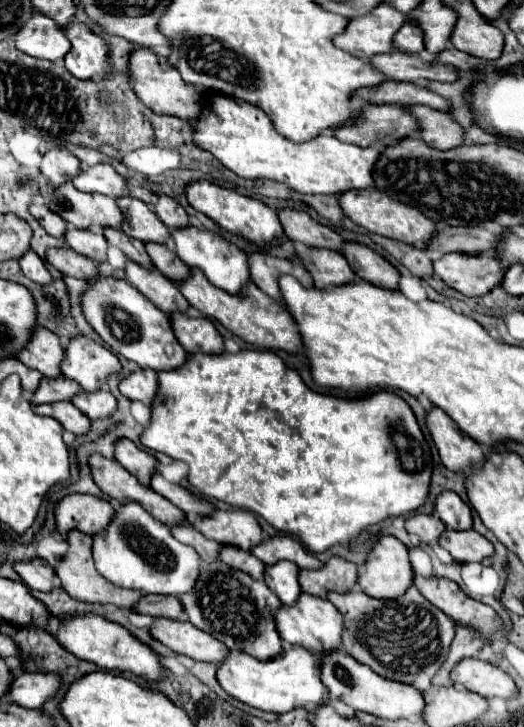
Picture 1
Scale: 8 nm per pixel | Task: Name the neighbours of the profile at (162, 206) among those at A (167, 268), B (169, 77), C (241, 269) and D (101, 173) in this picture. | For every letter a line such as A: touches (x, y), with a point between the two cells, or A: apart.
A: apart
B: apart
C: touches (179, 227)
D: apart

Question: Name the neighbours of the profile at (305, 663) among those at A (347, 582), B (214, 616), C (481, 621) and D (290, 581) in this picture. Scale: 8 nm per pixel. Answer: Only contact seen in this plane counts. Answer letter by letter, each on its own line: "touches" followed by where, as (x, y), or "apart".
A: apart
B: touches (255, 657)
C: apart
D: apart

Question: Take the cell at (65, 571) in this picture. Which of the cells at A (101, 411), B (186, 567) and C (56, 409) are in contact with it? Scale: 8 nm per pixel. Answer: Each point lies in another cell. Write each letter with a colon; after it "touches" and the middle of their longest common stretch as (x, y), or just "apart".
A: apart
B: touches (103, 576)
C: apart

